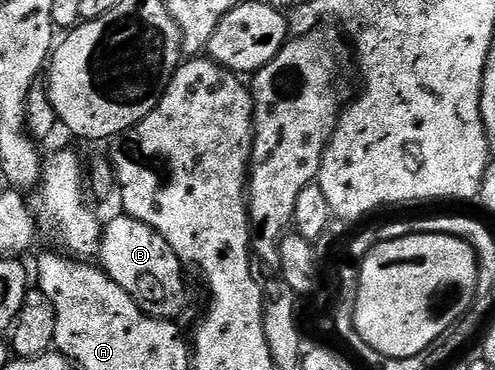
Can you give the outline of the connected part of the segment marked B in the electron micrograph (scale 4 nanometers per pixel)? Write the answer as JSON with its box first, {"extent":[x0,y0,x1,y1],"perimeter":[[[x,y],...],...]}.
{"extent":[99,214,184,321],"perimeter":[[[117,214],[112,221],[103,225],[100,233],[99,267],[126,294],[134,298],[137,306],[148,316],[158,320],[175,321],[176,316],[184,312],[184,276],[180,273],[182,261],[176,251],[146,222],[138,222],[134,218]]]}

